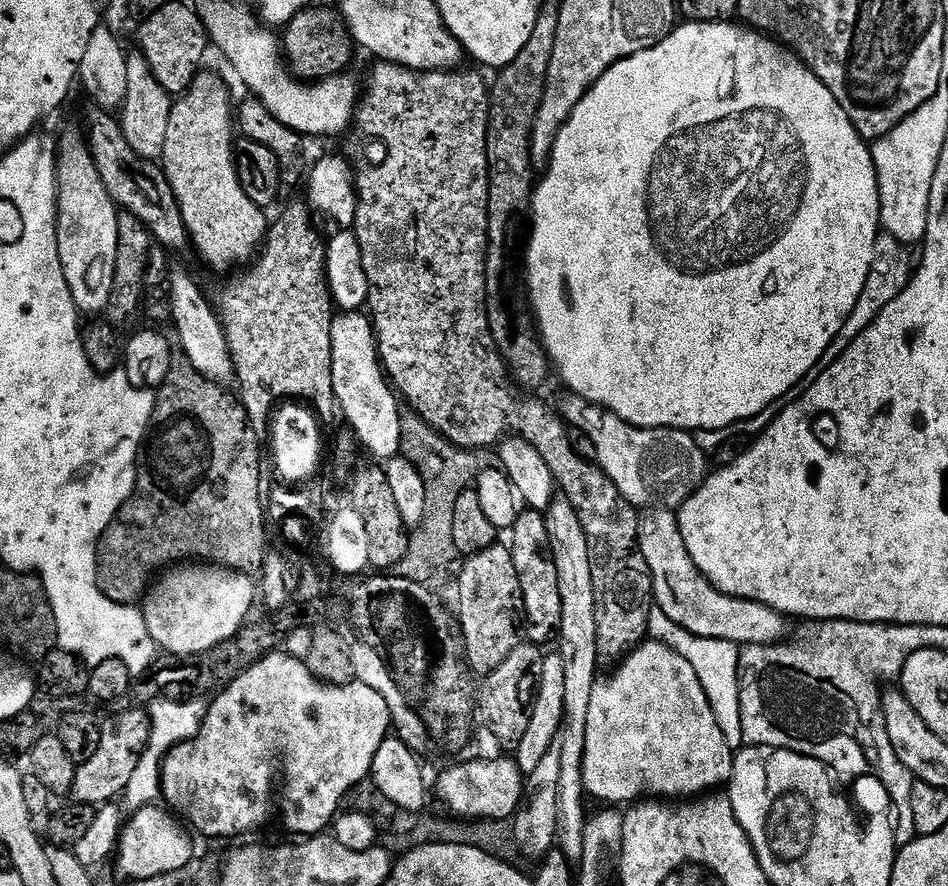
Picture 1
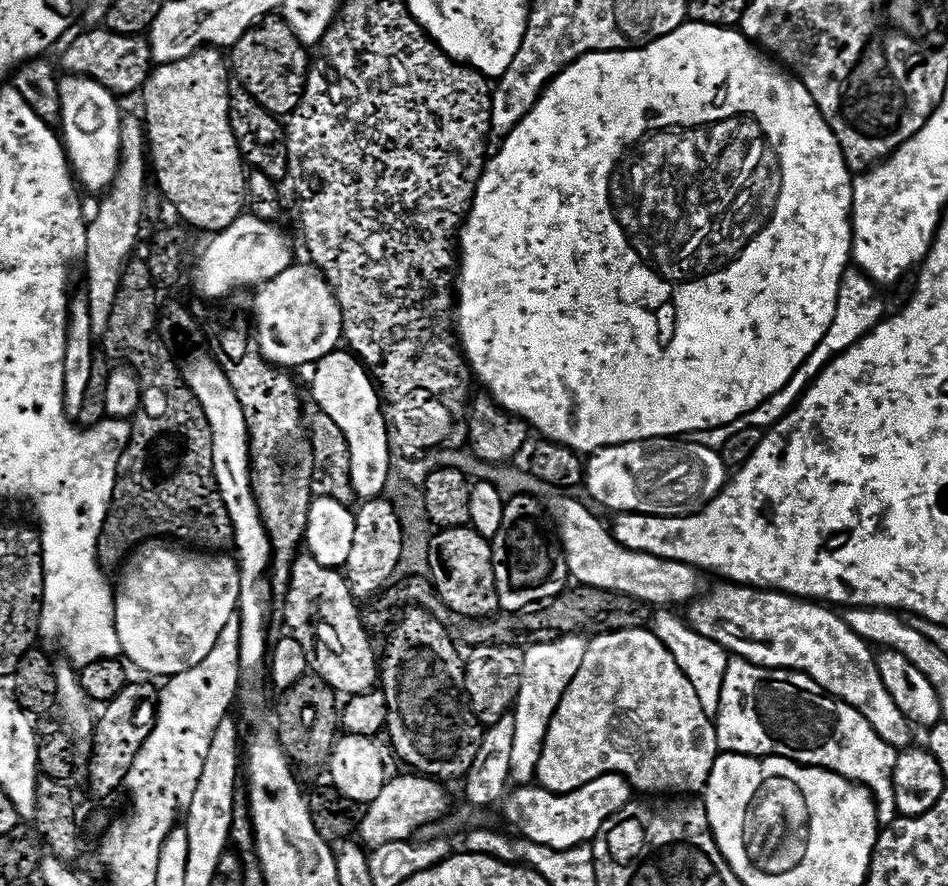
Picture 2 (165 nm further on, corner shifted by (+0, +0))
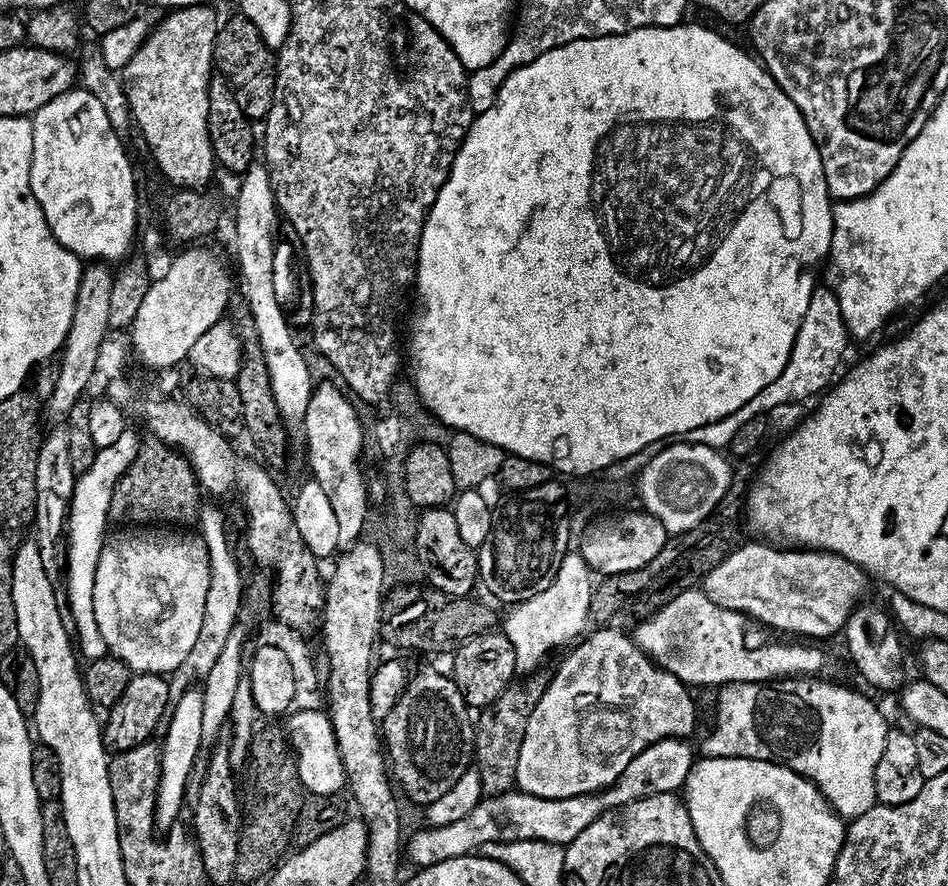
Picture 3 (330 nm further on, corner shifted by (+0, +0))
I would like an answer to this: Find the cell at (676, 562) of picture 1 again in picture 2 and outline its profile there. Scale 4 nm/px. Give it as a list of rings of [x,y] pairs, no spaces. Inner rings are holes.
[[[722,584],[706,594],[689,605],[686,620],[692,630],[754,665],[806,673],[837,701],[857,709],[892,748],[911,747],[914,731],[911,721],[905,718],[886,690],[878,671],[877,655],[871,650],[873,647],[850,630],[837,611],[815,601],[747,585]]]

